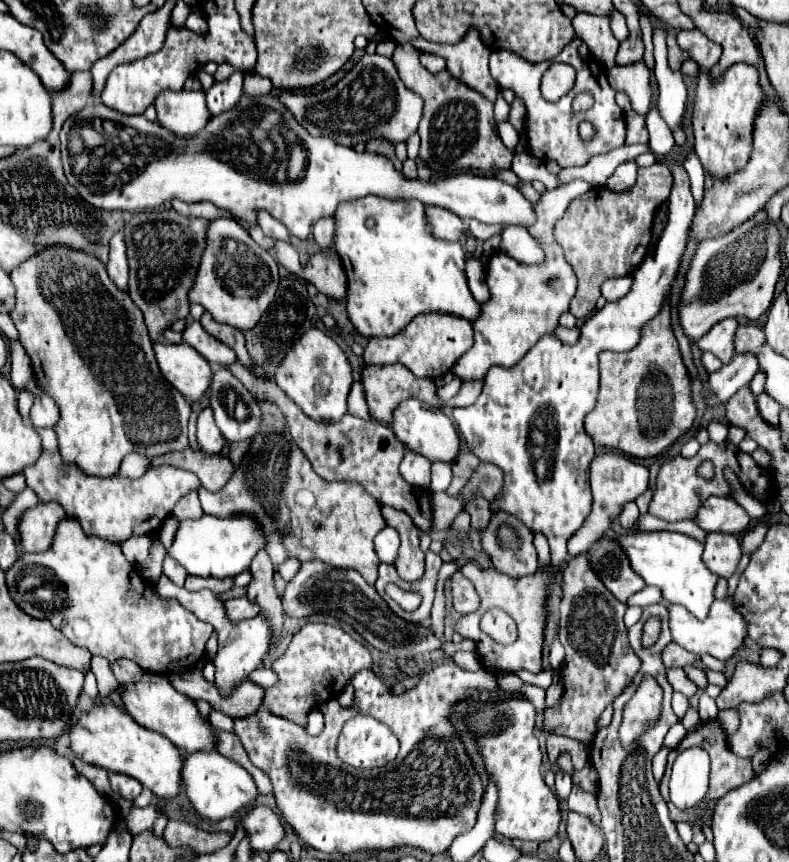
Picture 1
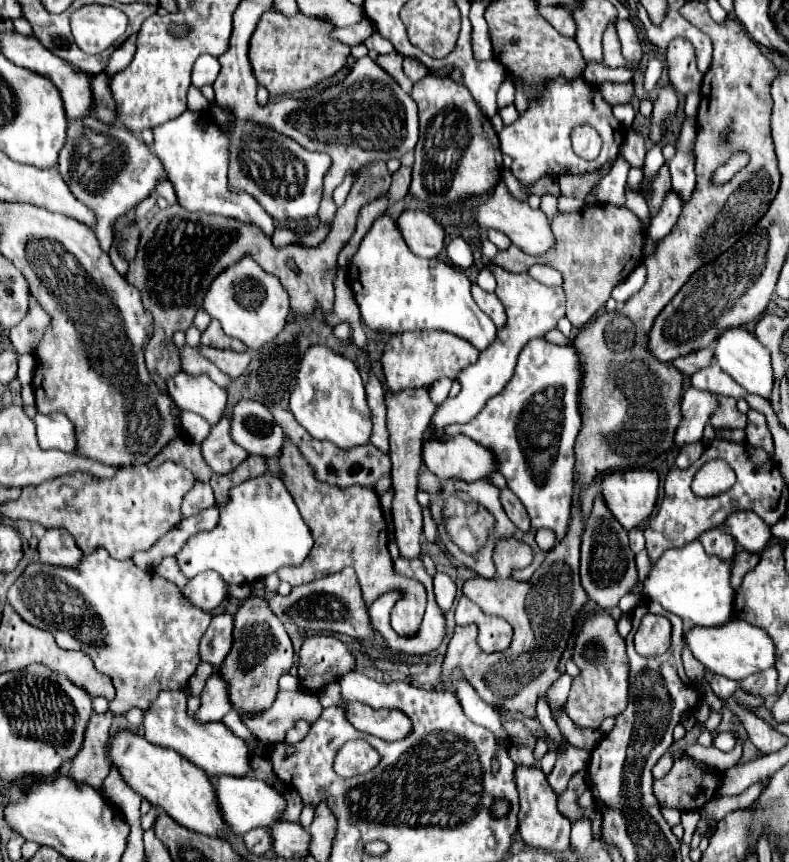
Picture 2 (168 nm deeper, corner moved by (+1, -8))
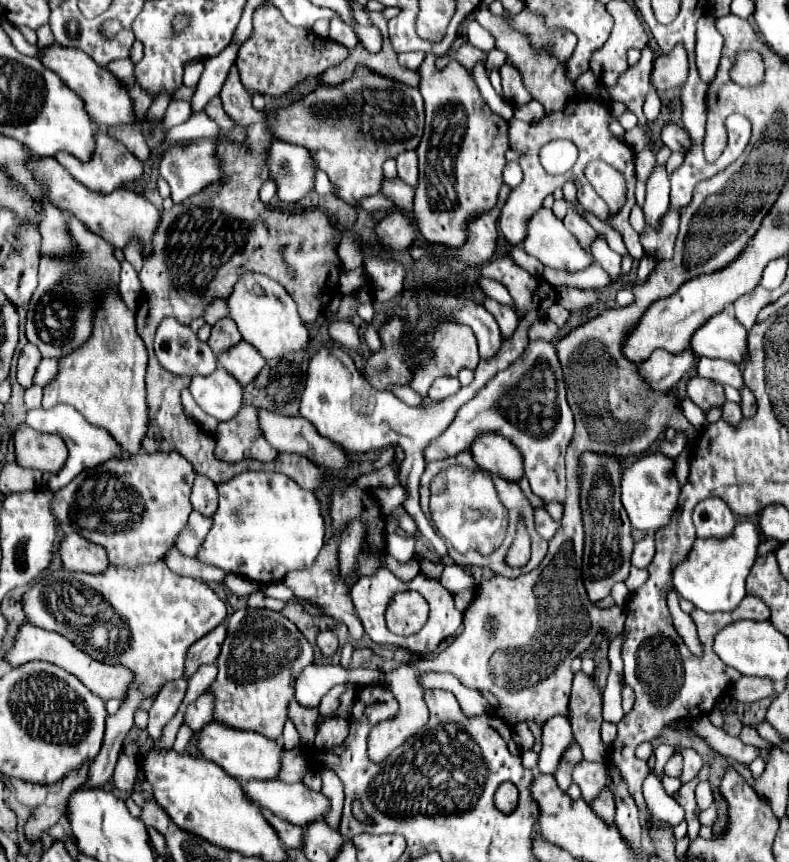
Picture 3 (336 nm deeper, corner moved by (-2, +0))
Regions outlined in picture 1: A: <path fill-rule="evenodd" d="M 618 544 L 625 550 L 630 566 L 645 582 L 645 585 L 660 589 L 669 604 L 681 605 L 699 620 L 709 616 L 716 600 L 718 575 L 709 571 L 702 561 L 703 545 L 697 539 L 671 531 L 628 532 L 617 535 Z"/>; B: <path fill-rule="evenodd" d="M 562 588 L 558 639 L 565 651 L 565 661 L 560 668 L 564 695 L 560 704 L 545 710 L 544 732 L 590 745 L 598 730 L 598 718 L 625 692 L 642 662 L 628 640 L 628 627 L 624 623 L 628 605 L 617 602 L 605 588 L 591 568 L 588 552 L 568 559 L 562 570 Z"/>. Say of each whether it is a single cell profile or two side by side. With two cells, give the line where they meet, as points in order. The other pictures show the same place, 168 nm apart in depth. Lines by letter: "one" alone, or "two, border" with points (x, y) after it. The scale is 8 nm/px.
A: one
B: one

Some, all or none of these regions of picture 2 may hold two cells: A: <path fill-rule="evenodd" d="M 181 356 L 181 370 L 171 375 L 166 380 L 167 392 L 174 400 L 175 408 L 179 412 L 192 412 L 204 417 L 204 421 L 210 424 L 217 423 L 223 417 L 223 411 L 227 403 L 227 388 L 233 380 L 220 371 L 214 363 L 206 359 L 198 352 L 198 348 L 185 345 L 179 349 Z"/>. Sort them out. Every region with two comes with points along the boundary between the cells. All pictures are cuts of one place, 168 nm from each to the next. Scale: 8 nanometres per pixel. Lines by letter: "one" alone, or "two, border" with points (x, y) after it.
A: two, border (181, 370), (186, 370), (190, 374), (207, 374), (226, 389)

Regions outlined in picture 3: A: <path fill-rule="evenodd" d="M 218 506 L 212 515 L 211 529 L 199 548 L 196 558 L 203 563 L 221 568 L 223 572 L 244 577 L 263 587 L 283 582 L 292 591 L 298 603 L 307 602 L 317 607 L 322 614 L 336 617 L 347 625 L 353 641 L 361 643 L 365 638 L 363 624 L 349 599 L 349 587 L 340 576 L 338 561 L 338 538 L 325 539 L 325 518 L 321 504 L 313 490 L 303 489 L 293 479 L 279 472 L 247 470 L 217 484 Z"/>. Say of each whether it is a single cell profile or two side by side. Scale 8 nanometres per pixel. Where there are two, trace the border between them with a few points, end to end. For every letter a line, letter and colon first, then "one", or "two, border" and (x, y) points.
A: two, border (327, 541), (307, 567), (293, 569), (281, 581)

